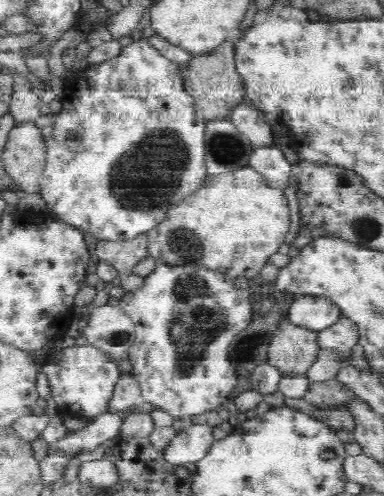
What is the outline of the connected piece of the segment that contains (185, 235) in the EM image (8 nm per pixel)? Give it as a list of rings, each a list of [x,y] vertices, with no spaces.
[[[248,165],[240,170],[208,177],[200,190],[175,204],[166,218],[147,232],[148,251],[150,258],[164,265],[196,265],[251,281],[284,244],[288,230],[290,213],[284,191],[271,187],[255,168]]]

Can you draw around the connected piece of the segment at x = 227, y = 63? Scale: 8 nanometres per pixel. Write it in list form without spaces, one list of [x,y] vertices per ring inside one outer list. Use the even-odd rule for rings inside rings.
[[[224,42],[212,53],[195,55],[190,64],[181,70],[187,91],[200,96],[200,104],[195,104],[195,114],[206,122],[228,119],[234,110],[248,103],[244,79],[236,66],[235,53],[236,44]],[[210,66],[216,66],[216,72],[210,74]]]

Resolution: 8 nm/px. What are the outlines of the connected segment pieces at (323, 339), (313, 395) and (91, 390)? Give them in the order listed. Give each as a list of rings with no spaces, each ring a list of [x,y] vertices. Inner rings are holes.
[[[342,316],[335,325],[317,331],[316,342],[319,349],[332,352],[340,366],[349,365],[352,348],[359,343],[357,324]]]
[[[336,377],[322,382],[311,382],[303,396],[310,404],[321,409],[334,409],[348,406],[352,401],[360,398]]]
[[[74,344],[54,352],[50,362],[43,364],[41,373],[47,377],[51,385],[57,412],[90,419],[106,413],[108,402],[121,375],[118,362],[90,344],[83,346]]]

